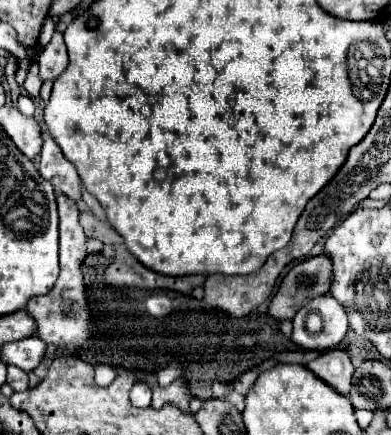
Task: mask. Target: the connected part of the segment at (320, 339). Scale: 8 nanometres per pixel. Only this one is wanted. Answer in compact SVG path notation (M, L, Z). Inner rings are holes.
M320 295L308 301L296 315L294 315L294 333L292 339L296 345L314 351L326 351L336 347L348 331L348 319L344 307L332 299L330 295ZM310 313L318 313L322 317L322 329L312 333L306 329L306 317Z

